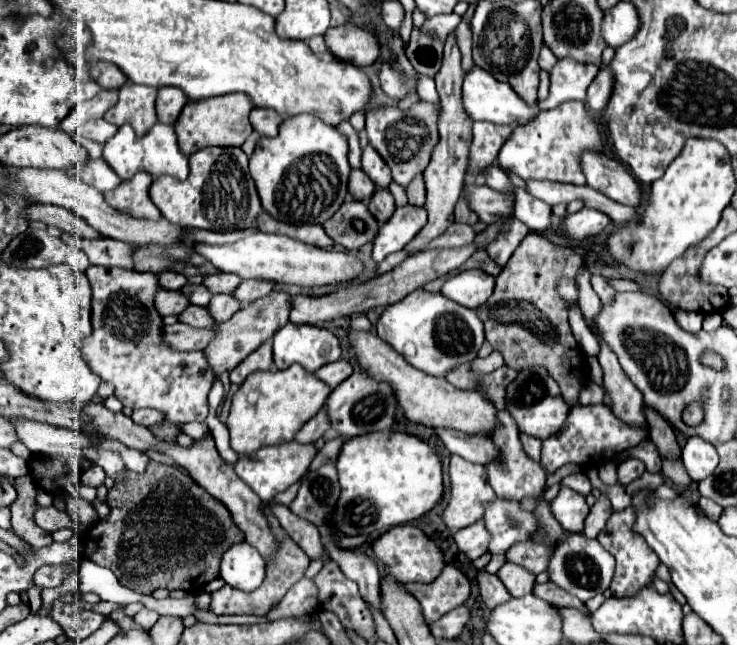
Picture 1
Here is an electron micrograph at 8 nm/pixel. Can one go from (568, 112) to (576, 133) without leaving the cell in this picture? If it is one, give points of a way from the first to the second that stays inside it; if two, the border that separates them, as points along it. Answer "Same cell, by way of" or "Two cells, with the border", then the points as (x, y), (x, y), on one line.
Same cell, by way of (574, 123)

